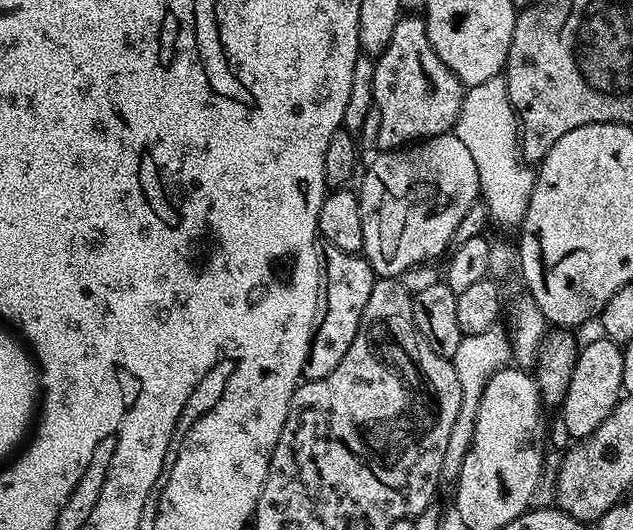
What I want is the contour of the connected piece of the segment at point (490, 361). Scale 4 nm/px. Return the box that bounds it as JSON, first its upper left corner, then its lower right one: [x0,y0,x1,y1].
[440,325,512,483]

